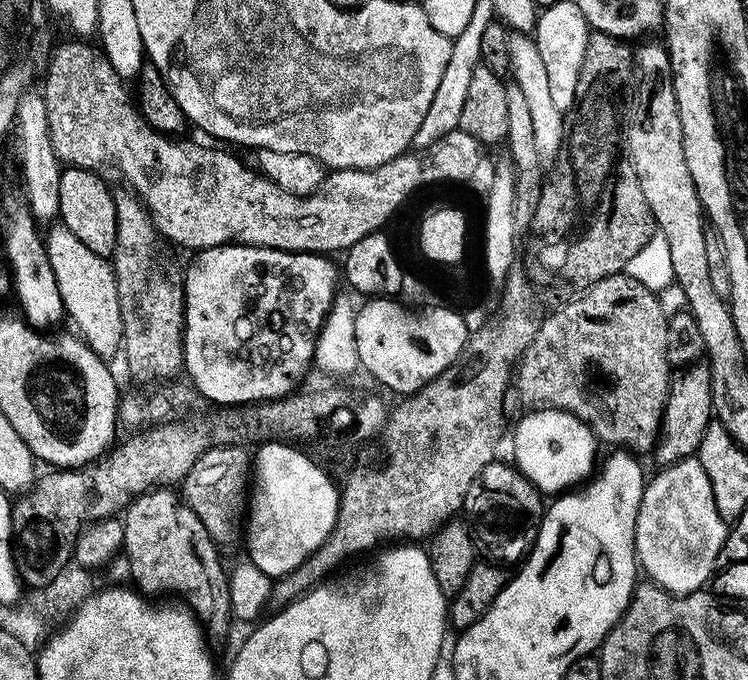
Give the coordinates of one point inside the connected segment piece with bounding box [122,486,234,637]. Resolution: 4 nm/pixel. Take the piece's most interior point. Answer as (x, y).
(168, 549)

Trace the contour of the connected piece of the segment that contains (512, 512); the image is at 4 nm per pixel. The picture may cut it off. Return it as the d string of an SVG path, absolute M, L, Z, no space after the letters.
M493 460L484 467L482 474L478 474L478 478L474 478L474 482L470 482L462 516L471 531L472 539L483 551L485 548L492 555L489 557L493 561L515 565L523 561L532 550L540 523L544 520L546 500L515 463L503 464L502 460Z

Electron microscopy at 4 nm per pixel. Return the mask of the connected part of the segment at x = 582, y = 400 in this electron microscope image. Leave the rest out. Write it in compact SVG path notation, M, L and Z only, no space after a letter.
M617 274L607 276L598 281L594 286L590 286L581 296L574 300L569 300L557 312L549 311L544 317L542 326L538 334L534 334L534 342L526 346L524 353L514 369L514 396L517 396L528 410L538 408L557 408L563 412L569 412L577 416L583 424L587 424L596 435L597 441L608 444L616 444L621 449L627 450L633 454L640 452L651 453L655 449L660 439L660 423L664 417L664 407L668 401L668 390L670 387L670 375L668 376L668 365L670 359L667 354L667 332L669 317L664 315L662 307L659 305L658 295L650 291L649 288L642 286L633 276L627 274Z

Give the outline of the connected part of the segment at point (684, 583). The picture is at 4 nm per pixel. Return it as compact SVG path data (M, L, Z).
M688 456L685 459L680 460L678 463L665 465L661 467L656 476L649 477L649 480L644 485L642 502L639 504L638 518L635 520L635 548L636 557L639 567L649 575L647 576L653 583L666 589L668 592L672 592L676 595L684 595L686 593L694 593L701 591L710 581L716 568L716 560L722 544L728 534L728 524L718 514L717 507L714 503L714 492L711 489L710 480L706 475L706 470L703 469L699 459L695 456Z

